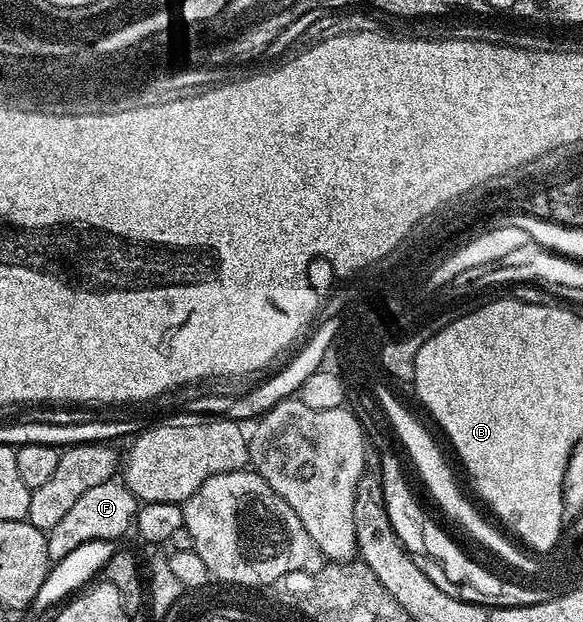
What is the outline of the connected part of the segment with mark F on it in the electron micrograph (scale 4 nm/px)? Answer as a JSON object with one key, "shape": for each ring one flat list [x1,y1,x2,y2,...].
{"shape":[[113,478,101,482,99,486,93,486,91,490,86,490,86,494,82,494,82,498,78,498,78,502,74,502,74,506,70,506,70,510,66,510,66,514,62,514,62,519,46,533,49,561,55,562,66,558,66,554,78,550,78,546,86,542,119,541,119,536,126,535,133,527,137,507,136,495,119,479]]}

